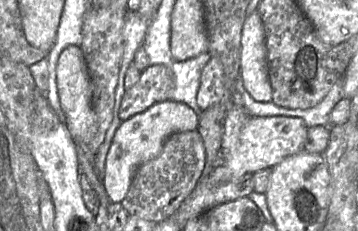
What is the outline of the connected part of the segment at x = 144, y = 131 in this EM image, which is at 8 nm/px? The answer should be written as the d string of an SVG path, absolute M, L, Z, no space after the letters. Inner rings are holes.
M172 100L156 103L147 110L122 121L113 136L105 161L104 185L110 201L121 203L137 168L157 157L170 135L194 131L198 126L197 114L186 104Z

